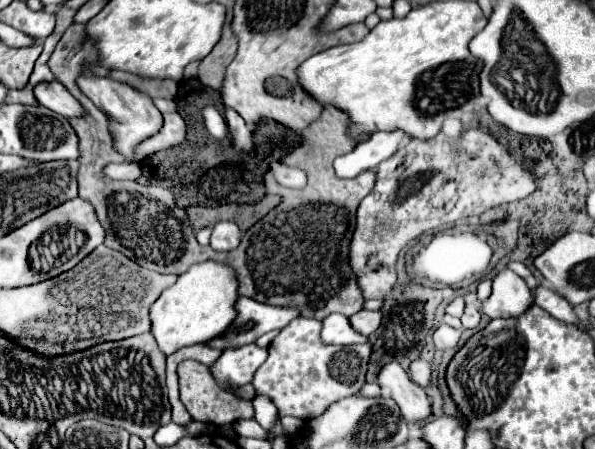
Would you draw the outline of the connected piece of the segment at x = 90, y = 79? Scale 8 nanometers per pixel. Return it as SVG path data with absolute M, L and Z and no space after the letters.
M85 69L79 79L77 79L79 89L103 111L109 115L111 119L111 133L115 137L115 149L121 151L125 157L129 157L131 161L135 161L135 153L133 147L137 143L141 143L143 139L155 135L161 127L163 127L163 115L159 113L159 109L155 107L153 99L145 93L141 93L139 89L131 87L129 83L121 83L115 81L111 77L95 77L89 69Z

